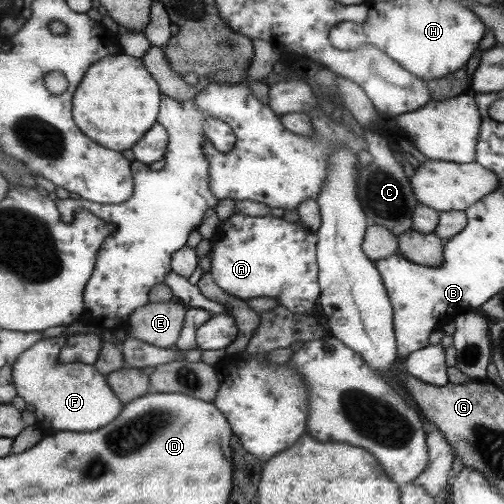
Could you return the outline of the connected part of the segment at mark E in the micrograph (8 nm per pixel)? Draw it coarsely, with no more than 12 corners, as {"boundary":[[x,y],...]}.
{"boundary":[[149,302],[131,314],[129,336],[175,349],[188,306]]}

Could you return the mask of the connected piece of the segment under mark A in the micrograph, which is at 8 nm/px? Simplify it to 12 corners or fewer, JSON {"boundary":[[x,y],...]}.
{"boundary":[[234,213],[210,239],[224,292],[310,314],[317,233]]}

